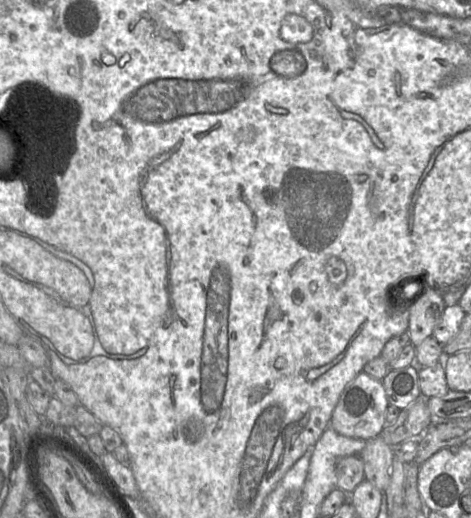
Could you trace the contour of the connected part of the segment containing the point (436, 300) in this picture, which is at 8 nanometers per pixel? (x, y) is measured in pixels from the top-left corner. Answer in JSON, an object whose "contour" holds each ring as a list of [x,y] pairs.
{"contour":[[[423,288],[421,293],[408,302],[407,332],[413,346],[420,345],[426,338],[432,336],[446,307],[442,295],[434,289]]]}

